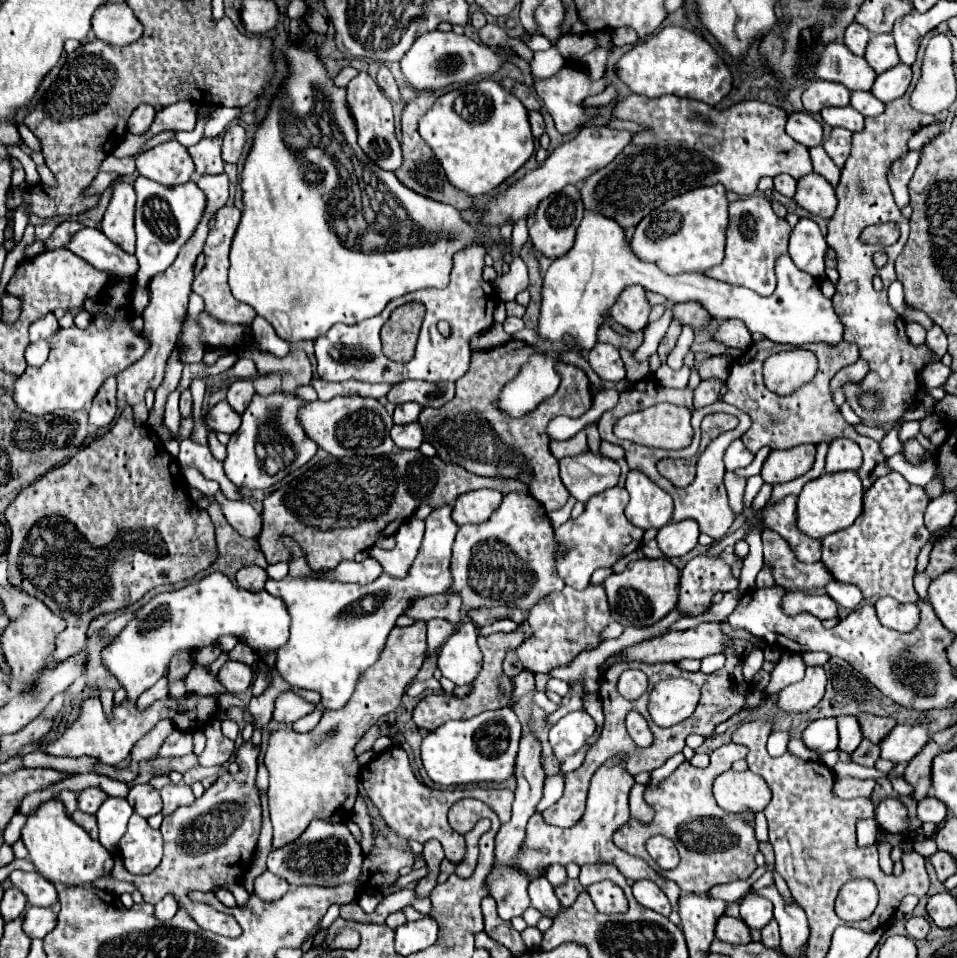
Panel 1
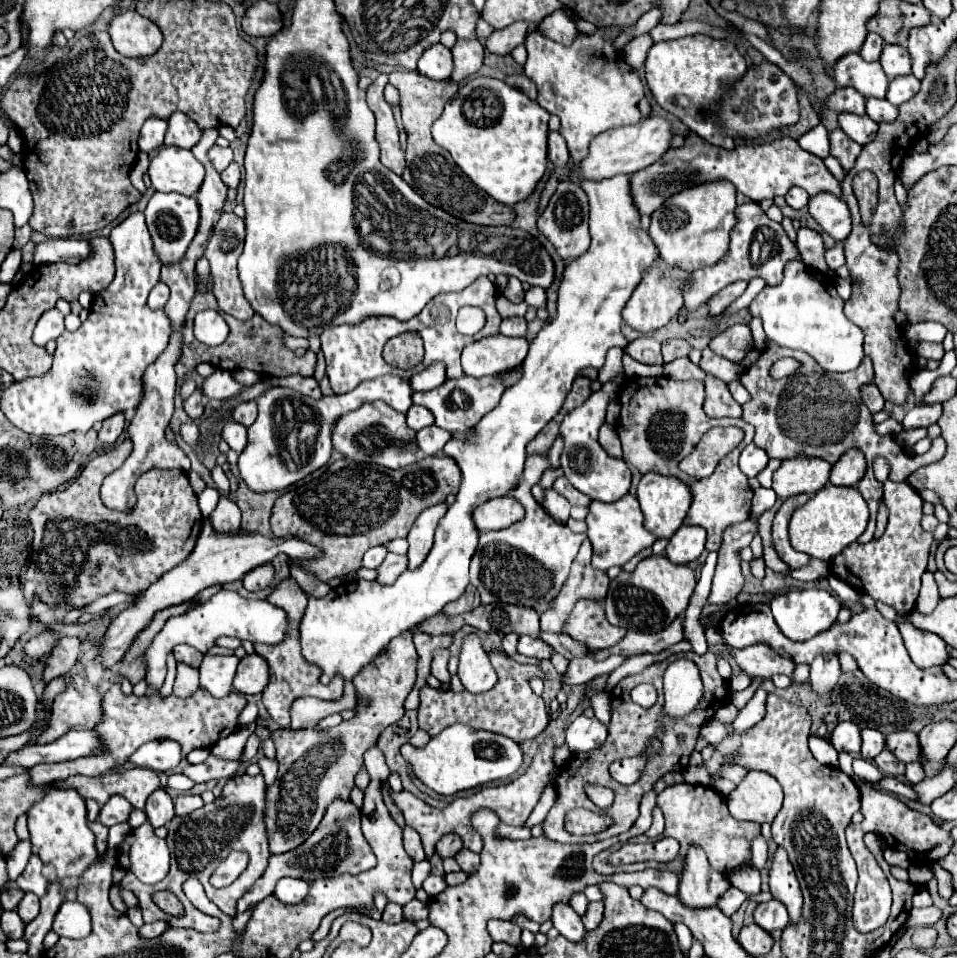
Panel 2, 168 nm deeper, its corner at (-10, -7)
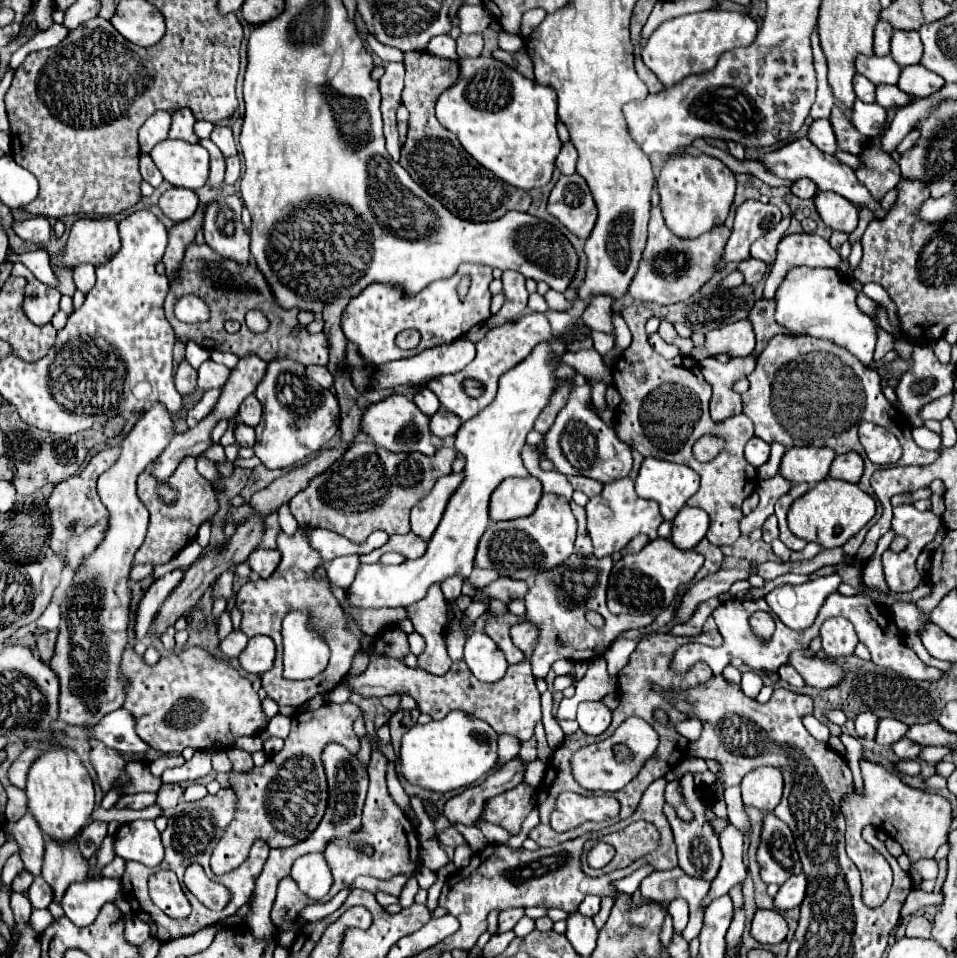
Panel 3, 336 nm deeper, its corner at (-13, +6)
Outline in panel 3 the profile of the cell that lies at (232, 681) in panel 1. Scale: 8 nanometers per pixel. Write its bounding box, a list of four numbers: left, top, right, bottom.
[239,636,275,676]

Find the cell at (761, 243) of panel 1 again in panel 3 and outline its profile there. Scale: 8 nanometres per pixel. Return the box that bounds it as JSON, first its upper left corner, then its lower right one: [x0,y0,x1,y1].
[721,200,781,266]

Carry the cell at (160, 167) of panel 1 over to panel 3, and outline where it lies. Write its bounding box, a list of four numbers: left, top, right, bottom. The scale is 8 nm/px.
[151,140,209,190]

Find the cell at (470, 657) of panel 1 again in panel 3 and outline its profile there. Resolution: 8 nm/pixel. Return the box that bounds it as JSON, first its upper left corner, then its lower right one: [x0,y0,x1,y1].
[465,632,509,682]

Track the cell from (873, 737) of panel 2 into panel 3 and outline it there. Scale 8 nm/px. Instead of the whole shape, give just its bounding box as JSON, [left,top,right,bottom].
[877,718,909,746]

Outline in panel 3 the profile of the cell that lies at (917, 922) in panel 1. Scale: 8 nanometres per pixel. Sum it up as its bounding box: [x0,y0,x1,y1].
[905,916,931,938]

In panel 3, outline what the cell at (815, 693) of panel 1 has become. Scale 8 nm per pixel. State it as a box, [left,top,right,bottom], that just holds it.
[821,618,859,656]

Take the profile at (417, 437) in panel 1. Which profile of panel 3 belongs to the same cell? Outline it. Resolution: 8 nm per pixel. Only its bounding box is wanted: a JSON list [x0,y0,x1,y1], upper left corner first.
[431,408,461,438]

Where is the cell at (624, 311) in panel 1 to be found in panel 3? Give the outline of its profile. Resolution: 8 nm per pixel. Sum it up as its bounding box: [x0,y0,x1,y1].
[629,206,731,306]

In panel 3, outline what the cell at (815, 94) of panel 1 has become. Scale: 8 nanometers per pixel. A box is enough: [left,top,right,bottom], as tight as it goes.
[853,74,875,102]

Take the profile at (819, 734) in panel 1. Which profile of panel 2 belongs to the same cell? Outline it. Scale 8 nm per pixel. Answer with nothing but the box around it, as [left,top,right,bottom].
[830,721,860,753]

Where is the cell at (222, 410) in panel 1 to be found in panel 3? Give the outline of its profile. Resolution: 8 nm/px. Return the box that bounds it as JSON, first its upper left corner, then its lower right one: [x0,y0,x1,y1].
[235,424,255,448]

